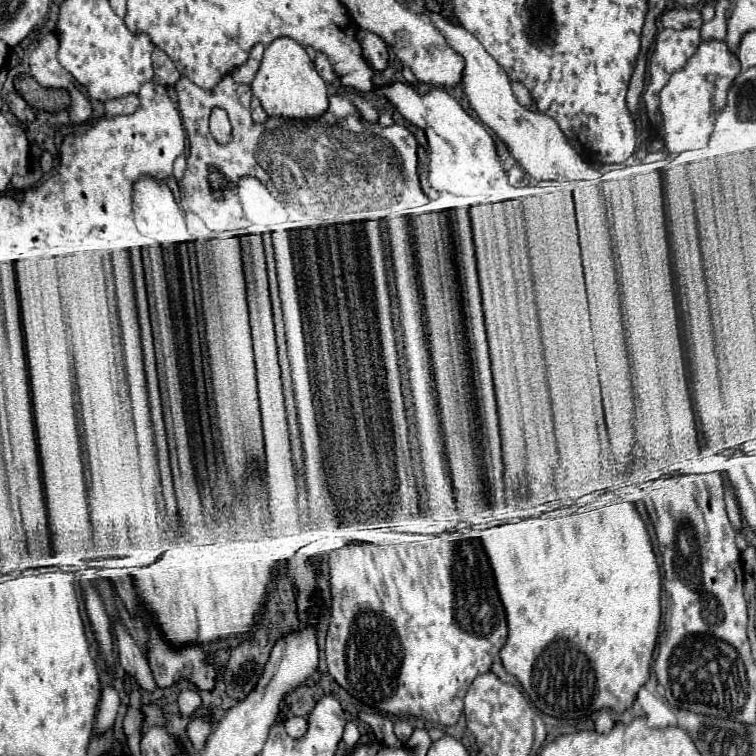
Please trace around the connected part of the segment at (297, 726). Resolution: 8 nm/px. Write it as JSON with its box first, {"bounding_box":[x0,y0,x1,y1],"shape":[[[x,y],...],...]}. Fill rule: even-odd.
{"bounding_box":[284,717,306,739],"shape":[[[292,717],[288,719],[284,725],[286,725],[286,733],[294,739],[302,739],[302,735],[306,735],[306,719],[304,717]]]}

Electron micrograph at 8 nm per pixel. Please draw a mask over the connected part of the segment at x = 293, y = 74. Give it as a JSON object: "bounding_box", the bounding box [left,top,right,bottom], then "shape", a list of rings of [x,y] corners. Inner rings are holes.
{"bounding_box":[250,37,328,119],"shape":[[[278,37],[272,41],[266,51],[262,65],[250,85],[254,97],[260,99],[268,115],[278,115],[286,119],[313,119],[320,117],[328,109],[327,84],[318,75],[312,59],[290,37]]]}

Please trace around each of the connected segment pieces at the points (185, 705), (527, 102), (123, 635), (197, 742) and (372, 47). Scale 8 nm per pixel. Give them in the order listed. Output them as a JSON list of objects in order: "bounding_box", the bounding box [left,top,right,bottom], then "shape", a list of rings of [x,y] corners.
[{"bounding_box":[178,689,202,715],"shape":[[[186,689],[178,697],[178,707],[180,707],[182,715],[194,715],[202,707],[202,699],[194,689]]]},{"bounding_box":[512,81,532,107],"shape":[[[514,81],[514,83],[512,83],[512,91],[514,91],[514,95],[516,95],[516,99],[518,99],[520,105],[524,105],[524,107],[530,107],[530,105],[532,105],[530,91],[528,91],[520,81]]]},{"bounding_box":[116,625,156,691],"shape":[[[116,625],[116,639],[118,639],[118,655],[120,655],[120,665],[126,669],[126,673],[130,673],[136,683],[144,689],[144,691],[156,691],[156,683],[152,677],[152,671],[148,667],[148,661],[144,657],[144,653],[136,647],[136,643],[132,641],[132,637],[126,633],[126,629],[122,625]]]},{"bounding_box":[186,719,212,751],"shape":[[[192,719],[188,729],[186,729],[186,735],[192,741],[192,745],[200,751],[204,747],[206,737],[210,735],[210,731],[212,731],[212,727],[210,727],[210,723],[206,719]]]},{"bounding_box":[358,29,388,71],"shape":[[[364,29],[358,31],[358,41],[360,41],[360,47],[364,51],[362,55],[364,55],[366,63],[370,65],[370,69],[384,71],[388,67],[388,47],[386,47],[386,43],[378,35],[364,31]]]}]

